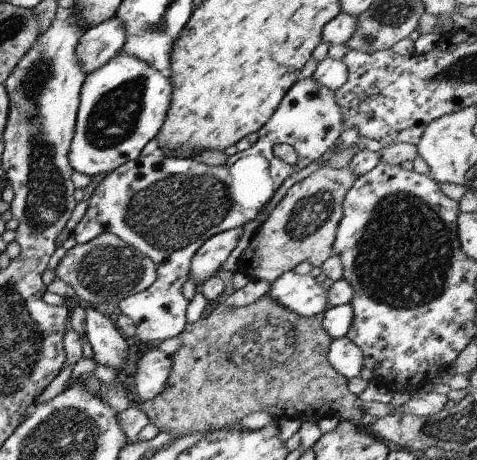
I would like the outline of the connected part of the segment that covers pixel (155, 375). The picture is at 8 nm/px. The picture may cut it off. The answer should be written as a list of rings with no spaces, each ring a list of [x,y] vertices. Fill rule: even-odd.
[[[158,349],[144,352],[138,359],[134,374],[135,403],[150,401],[163,390],[171,365],[169,354],[162,353]]]

